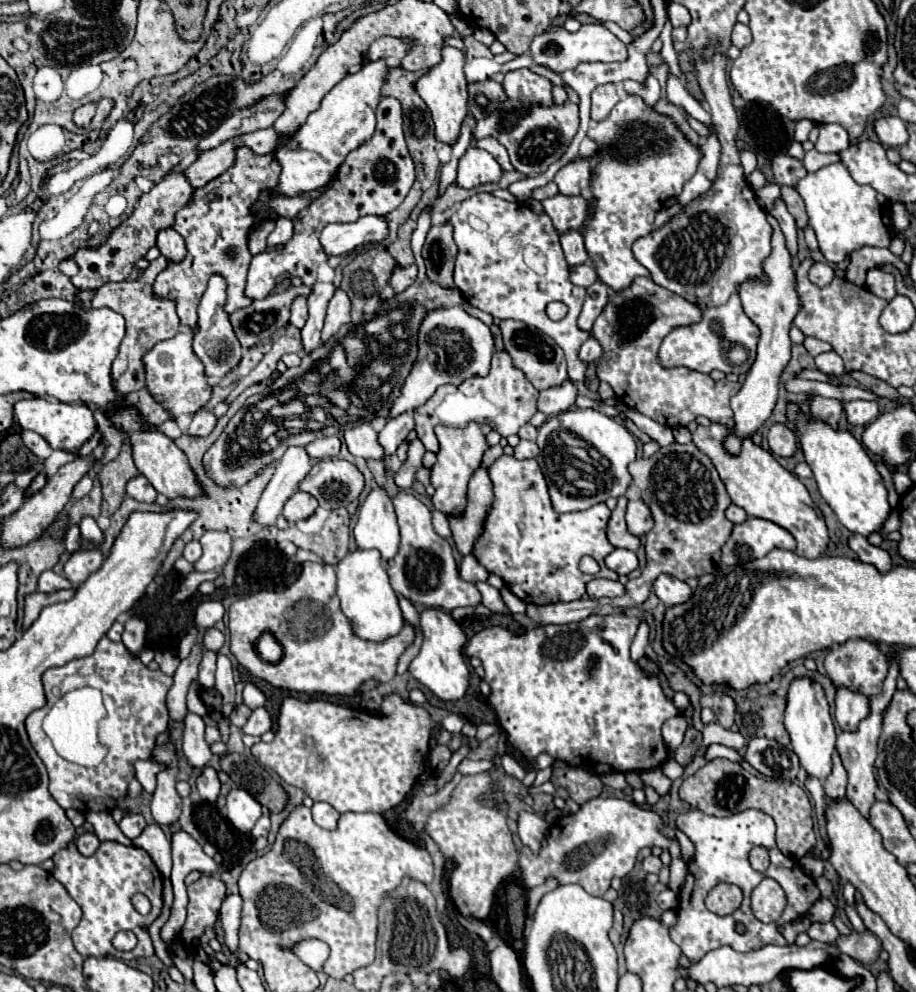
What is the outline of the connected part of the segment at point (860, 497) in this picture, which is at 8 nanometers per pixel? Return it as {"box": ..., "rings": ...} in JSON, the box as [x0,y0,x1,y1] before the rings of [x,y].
{"box":[788,404,892,538],"rings":[[[796,404],[788,406],[788,420],[800,436],[800,446],[808,466],[814,472],[818,490],[828,502],[828,506],[834,510],[840,524],[846,526],[850,532],[862,534],[866,538],[874,532],[880,532],[892,508],[886,500],[888,492],[882,482],[882,476],[878,474],[874,462],[870,460],[862,444],[850,432],[828,428],[828,424],[820,424],[820,420],[808,420],[798,412]]]}

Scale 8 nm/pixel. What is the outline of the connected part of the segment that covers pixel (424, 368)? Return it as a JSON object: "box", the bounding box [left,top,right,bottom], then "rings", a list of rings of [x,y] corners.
{"box":[386,306,494,418],"rings":[[[462,306],[428,310],[418,328],[418,356],[410,376],[400,388],[400,396],[392,402],[386,418],[396,418],[404,412],[416,410],[444,384],[462,384],[464,380],[486,376],[494,354],[494,340],[490,328],[464,312]]]}

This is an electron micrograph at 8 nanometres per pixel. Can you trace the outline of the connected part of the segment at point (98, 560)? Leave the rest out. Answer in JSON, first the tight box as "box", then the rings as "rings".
{"box":[64,548,104,584],"rings":[[[98,548],[92,550],[78,550],[70,556],[70,560],[64,566],[64,576],[72,584],[82,584],[92,572],[96,572],[104,562],[104,556]]]}

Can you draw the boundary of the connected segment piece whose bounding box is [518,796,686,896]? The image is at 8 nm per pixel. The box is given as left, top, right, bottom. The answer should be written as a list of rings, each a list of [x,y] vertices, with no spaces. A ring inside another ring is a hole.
[[[596,798],[588,804],[582,804],[576,814],[560,816],[552,822],[548,842],[540,848],[538,854],[530,852],[530,848],[520,850],[520,880],[518,884],[530,892],[534,886],[544,884],[548,878],[556,878],[558,886],[562,884],[580,884],[592,896],[604,896],[610,888],[614,876],[626,876],[634,864],[636,854],[644,846],[660,846],[668,848],[672,854],[672,872],[670,872],[670,890],[680,892],[686,878],[686,864],[680,856],[680,844],[676,840],[668,840],[660,834],[660,826],[664,826],[662,818],[650,810],[636,806],[624,798]]]

